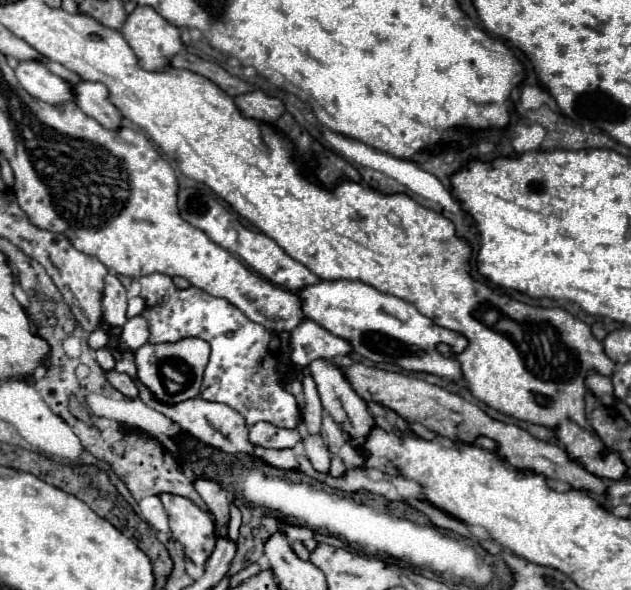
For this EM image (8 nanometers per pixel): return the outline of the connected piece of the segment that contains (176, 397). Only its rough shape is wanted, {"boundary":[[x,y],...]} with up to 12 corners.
{"boundary":[[203,339],[135,351],[137,379],[165,405],[199,395]]}

